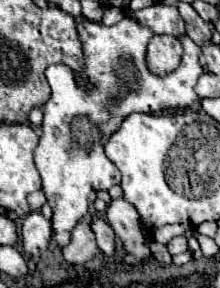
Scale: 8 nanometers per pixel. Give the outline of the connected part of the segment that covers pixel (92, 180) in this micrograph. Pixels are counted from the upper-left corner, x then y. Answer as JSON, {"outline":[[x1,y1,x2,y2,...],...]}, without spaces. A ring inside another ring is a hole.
{"outline":[[123,18,115,26,81,20,77,24,83,42,83,70,75,72,65,64,51,64,47,80,51,84,51,98,43,106,41,138,35,148,35,166,43,180,43,194,53,210,51,226,53,238,59,248,69,244,73,228,89,212,89,192,93,186,115,186,121,182,119,170,105,156,103,144,109,134,133,112,157,114,163,110,177,110,193,106,199,96,195,94,197,78,203,74,199,64,201,48,185,34,181,36,183,58,179,68,165,76,147,70,145,54,147,42,153,36,149,28,139,26,131,18],[77,76,91,88,83,88]]}

